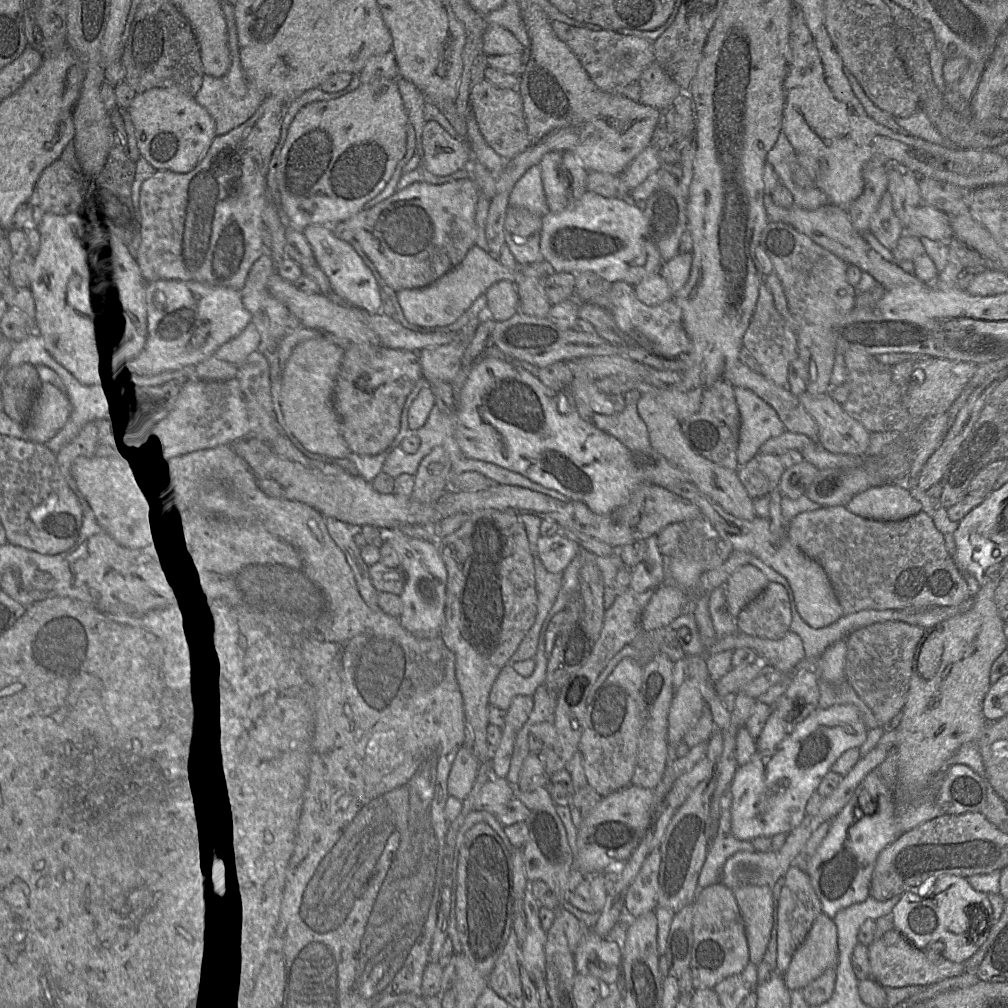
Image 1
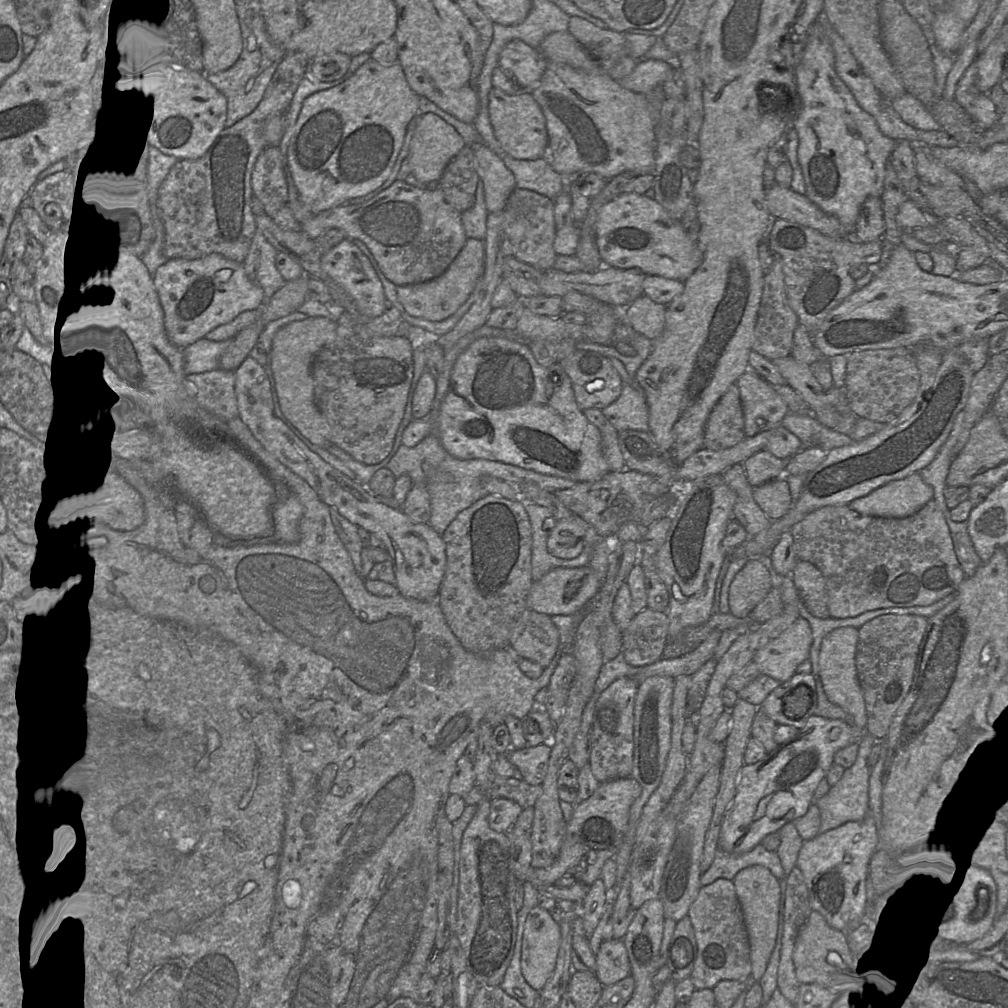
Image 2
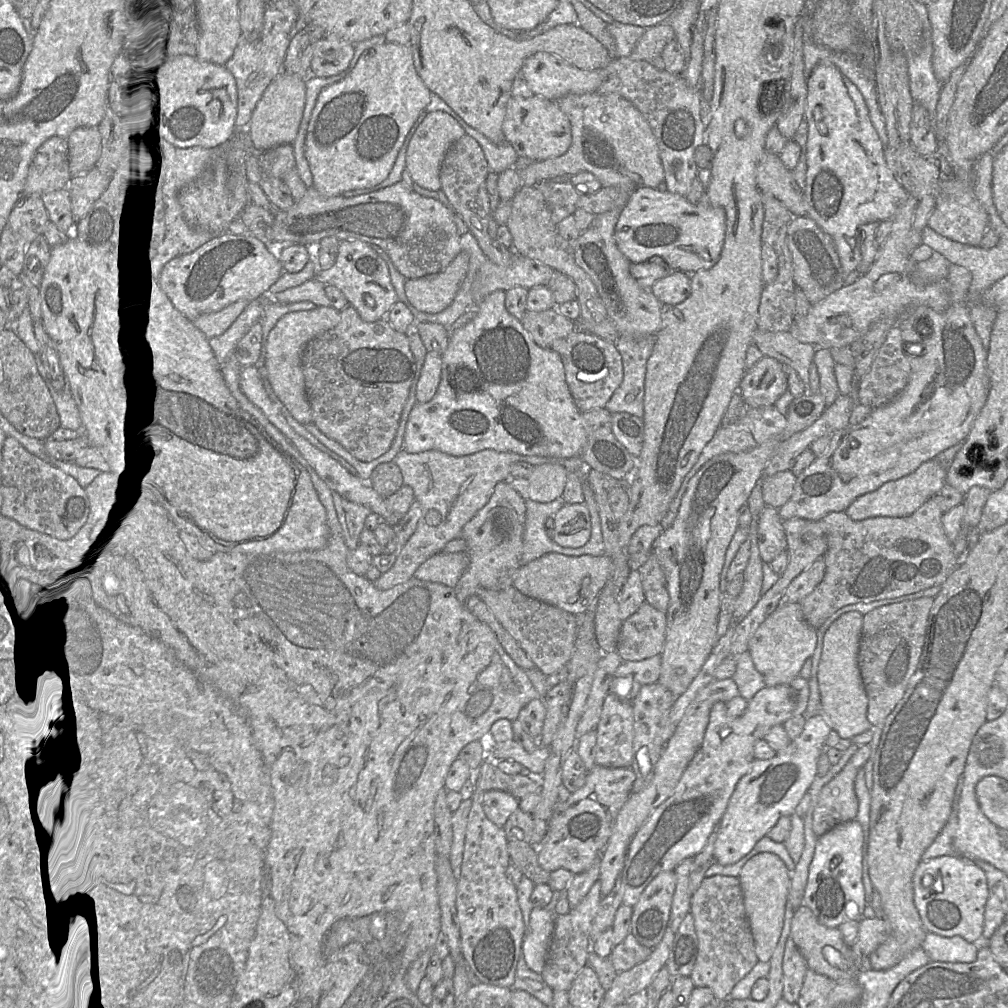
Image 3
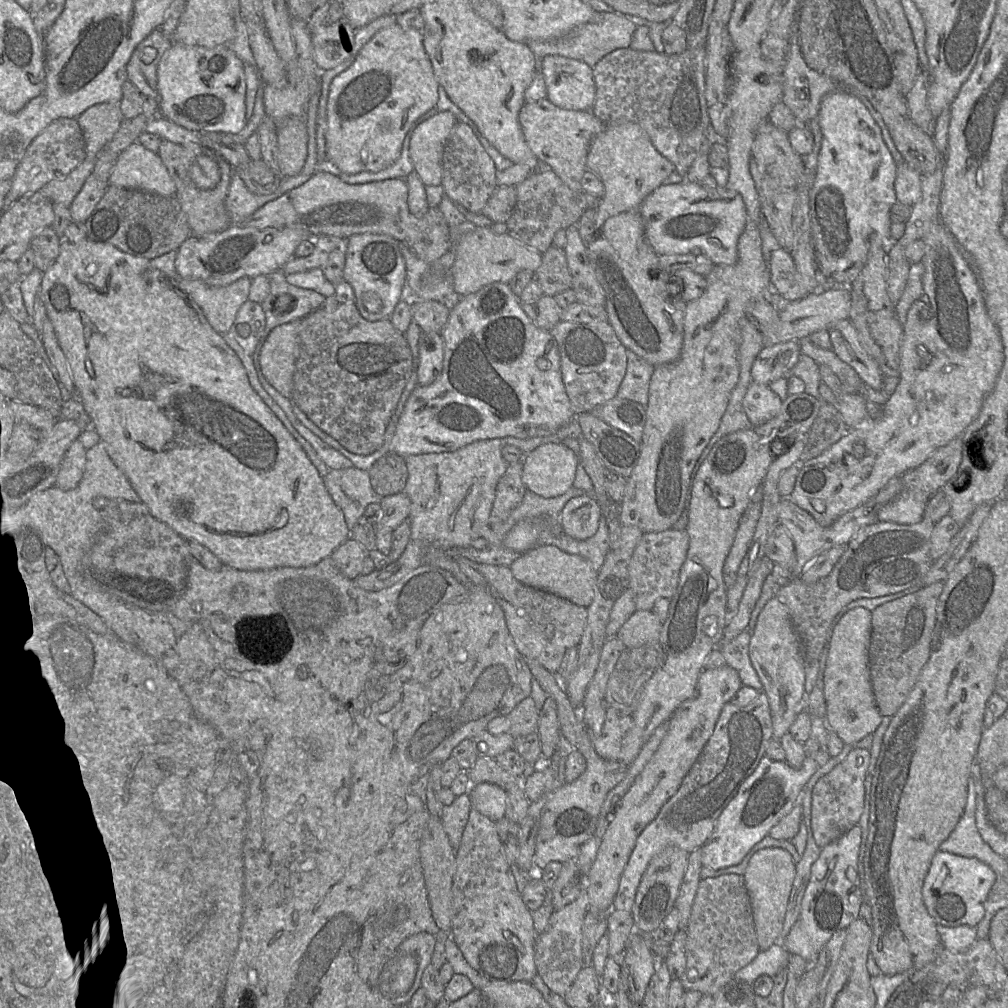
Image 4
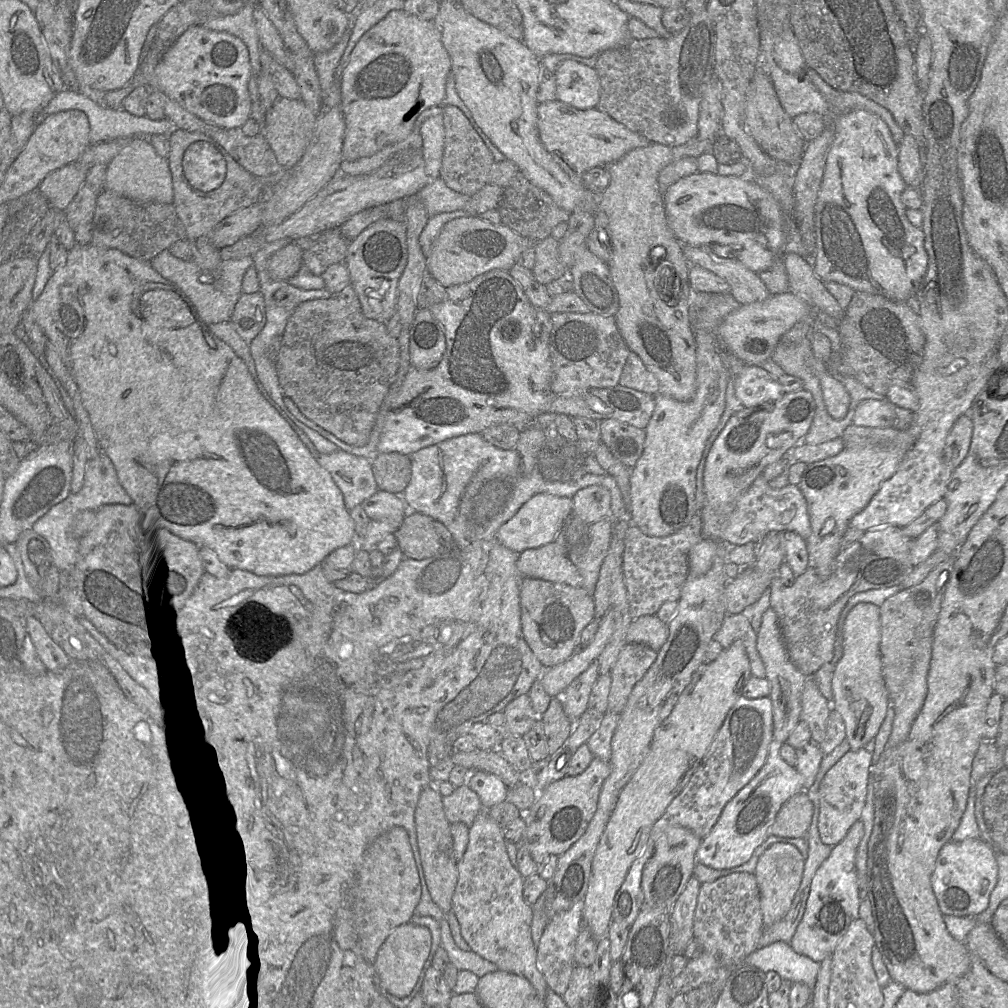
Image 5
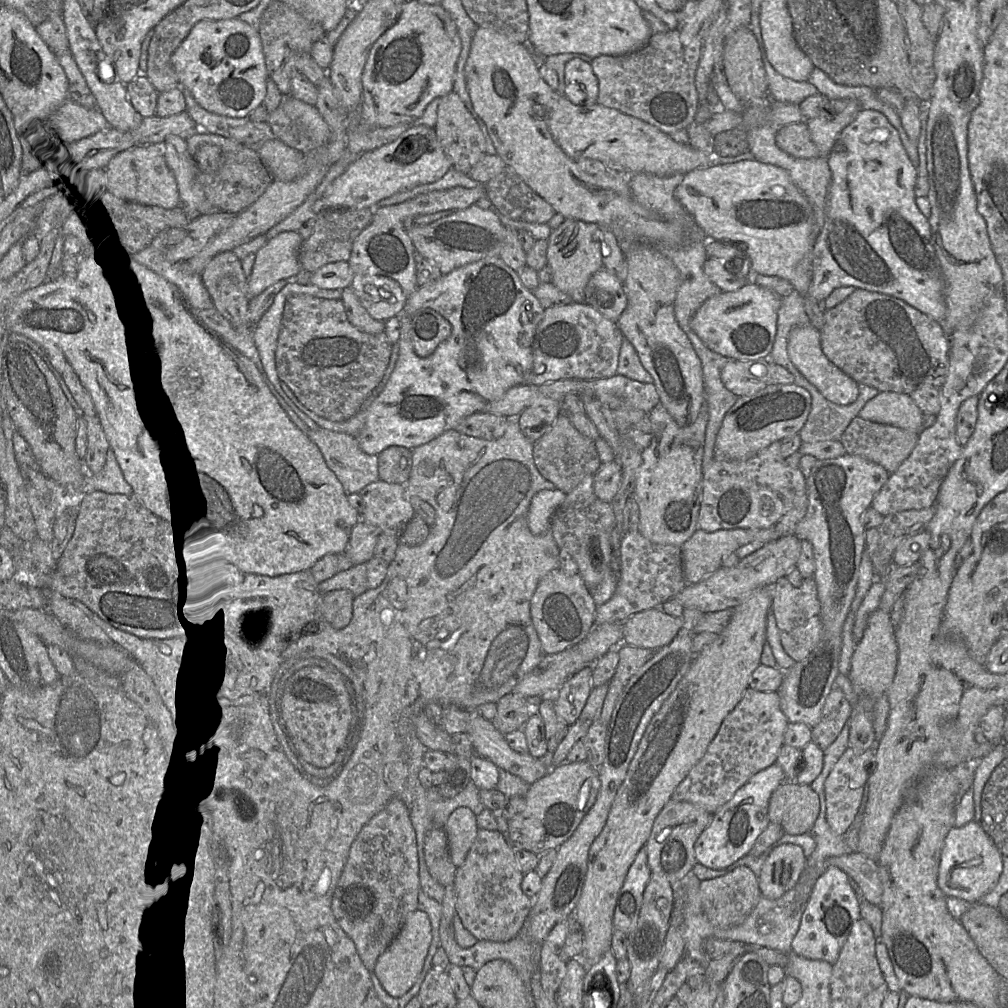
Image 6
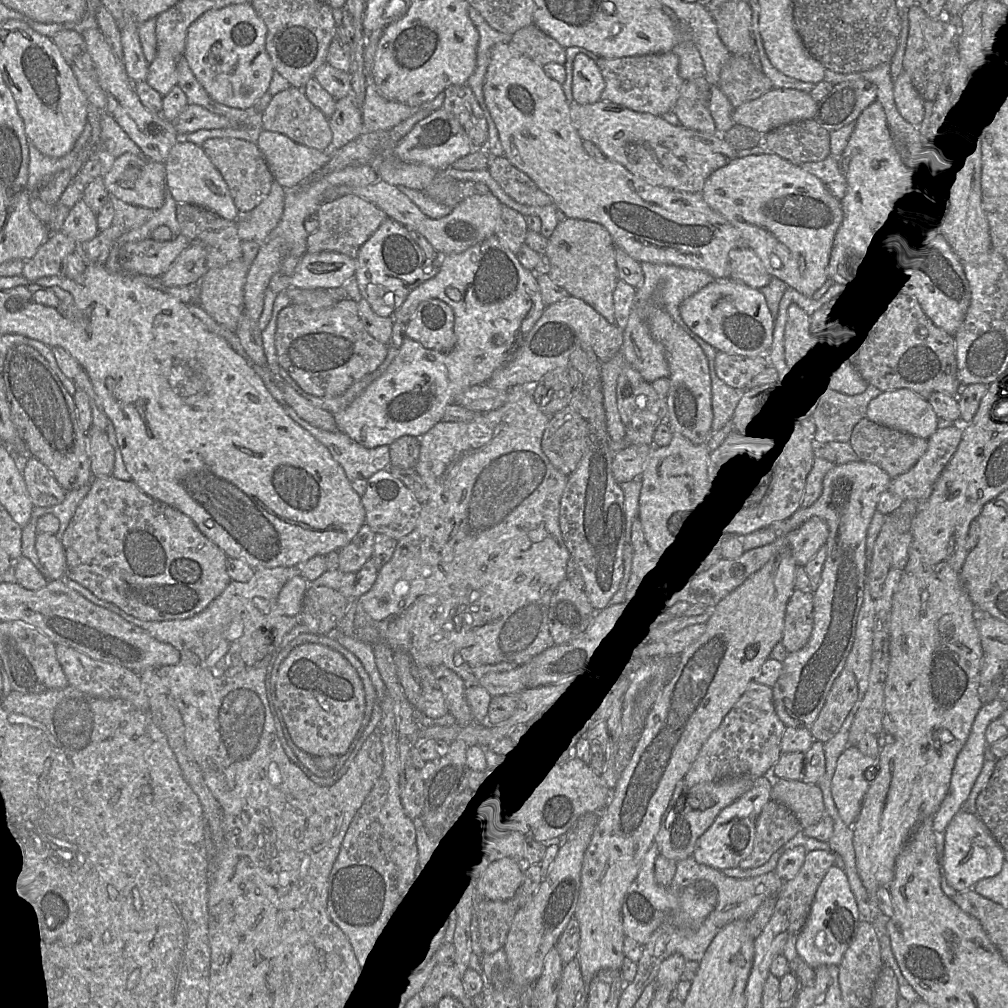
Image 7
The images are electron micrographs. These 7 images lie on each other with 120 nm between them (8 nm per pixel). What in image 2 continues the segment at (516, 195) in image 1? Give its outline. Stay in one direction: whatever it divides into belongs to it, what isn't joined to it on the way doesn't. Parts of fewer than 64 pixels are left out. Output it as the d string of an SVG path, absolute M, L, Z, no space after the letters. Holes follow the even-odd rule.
M504 154L503 161L507 168L514 174L516 188L533 190L551 198L552 200L554 200L563 189L567 189L568 177L557 172L551 165L549 165L545 157L521 160Z

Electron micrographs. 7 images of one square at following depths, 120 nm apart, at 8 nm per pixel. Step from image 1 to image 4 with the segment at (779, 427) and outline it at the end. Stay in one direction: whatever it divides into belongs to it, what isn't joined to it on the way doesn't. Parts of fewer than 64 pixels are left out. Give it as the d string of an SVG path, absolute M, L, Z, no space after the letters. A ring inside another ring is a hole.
M799 340L766 345L758 353L752 365L752 382L769 386L780 378L788 378L800 355Z

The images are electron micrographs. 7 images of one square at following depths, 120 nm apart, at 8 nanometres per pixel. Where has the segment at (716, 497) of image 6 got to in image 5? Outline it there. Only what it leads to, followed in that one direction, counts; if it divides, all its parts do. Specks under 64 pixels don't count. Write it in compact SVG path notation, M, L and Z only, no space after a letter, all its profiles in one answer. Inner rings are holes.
M759 475L752 485L741 494L719 541L724 545L736 546L749 542L761 543L771 532L795 532L804 540L811 533L811 522L806 499L798 485L788 484L774 489L763 475Z

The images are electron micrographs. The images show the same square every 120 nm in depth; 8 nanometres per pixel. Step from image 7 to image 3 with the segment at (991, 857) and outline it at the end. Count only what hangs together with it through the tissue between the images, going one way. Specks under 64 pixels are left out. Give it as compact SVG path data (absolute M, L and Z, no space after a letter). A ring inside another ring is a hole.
M943 855L921 861L915 869L912 883L914 904L927 933L943 937L961 936L970 943L981 943L988 884L979 866L958 855Z

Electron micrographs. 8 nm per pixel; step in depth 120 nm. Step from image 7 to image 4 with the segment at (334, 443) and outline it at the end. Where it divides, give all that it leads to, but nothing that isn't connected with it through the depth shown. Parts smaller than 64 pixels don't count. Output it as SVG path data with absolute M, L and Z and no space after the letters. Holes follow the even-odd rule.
M354 466L330 469L323 480L331 498L342 511L349 530L363 516L369 504L380 500L371 485L369 472Z

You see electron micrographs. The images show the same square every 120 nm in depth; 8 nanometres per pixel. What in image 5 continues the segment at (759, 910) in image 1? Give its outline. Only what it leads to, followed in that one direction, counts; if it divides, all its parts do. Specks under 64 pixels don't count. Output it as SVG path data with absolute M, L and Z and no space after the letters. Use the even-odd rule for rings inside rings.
M786 843L771 845L759 857L754 876L759 888L760 908L764 926L772 925L787 914L800 885L804 864L805 859L800 851L793 845Z

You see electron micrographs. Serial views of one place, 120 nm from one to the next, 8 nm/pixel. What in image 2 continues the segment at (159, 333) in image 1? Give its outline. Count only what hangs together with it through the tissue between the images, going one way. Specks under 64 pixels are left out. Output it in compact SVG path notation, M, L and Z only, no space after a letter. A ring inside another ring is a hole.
M218 253L194 260L169 259L154 273L153 281L164 311L168 338L182 350L204 338L214 328L229 323L240 313L257 309L265 301L263 289L246 274L244 265Z

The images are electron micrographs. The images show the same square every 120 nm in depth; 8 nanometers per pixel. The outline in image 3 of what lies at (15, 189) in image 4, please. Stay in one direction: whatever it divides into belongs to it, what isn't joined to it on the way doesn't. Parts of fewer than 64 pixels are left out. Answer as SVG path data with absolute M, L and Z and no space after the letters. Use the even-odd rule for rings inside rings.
M52 136L36 151L29 167L23 195L43 195L68 188L72 176L69 167L68 138Z

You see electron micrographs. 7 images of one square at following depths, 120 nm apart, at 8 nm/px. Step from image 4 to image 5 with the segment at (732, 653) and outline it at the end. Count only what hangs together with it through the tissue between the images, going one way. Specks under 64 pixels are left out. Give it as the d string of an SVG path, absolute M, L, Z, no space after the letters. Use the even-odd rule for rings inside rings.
M726 614L714 640L719 642L723 649L729 648L736 641L742 641L750 661L751 675L766 677L765 666L757 650L757 633L751 627L747 614Z

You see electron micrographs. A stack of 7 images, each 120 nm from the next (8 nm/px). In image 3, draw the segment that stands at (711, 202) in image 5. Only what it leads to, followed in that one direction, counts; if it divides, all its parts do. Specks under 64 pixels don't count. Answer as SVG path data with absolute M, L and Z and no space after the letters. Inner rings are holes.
M637 188L629 196L615 226L615 241L631 263L660 257L672 270L693 274L714 266L721 255L726 231L725 210L712 205L692 204L685 196Z

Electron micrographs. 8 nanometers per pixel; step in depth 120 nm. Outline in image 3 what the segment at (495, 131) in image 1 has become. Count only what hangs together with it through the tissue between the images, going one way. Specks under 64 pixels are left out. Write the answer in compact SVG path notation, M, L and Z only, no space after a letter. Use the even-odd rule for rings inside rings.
M538 95L530 98L512 96L506 106L502 129L505 141L514 148L518 156L528 157L533 161L542 161L564 154L572 141L568 117L555 101Z

